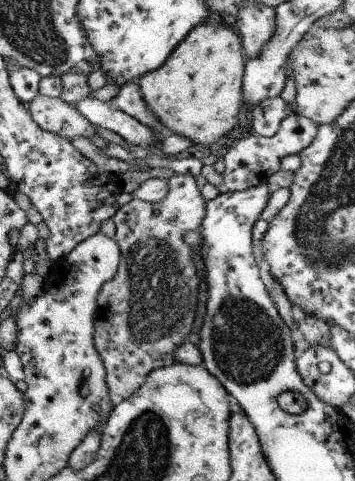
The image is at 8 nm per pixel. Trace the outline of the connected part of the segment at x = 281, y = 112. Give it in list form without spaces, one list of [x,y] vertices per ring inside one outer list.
[[[276,96],[252,109],[252,132],[260,136],[272,137],[286,117],[294,113],[294,105],[286,103]]]

